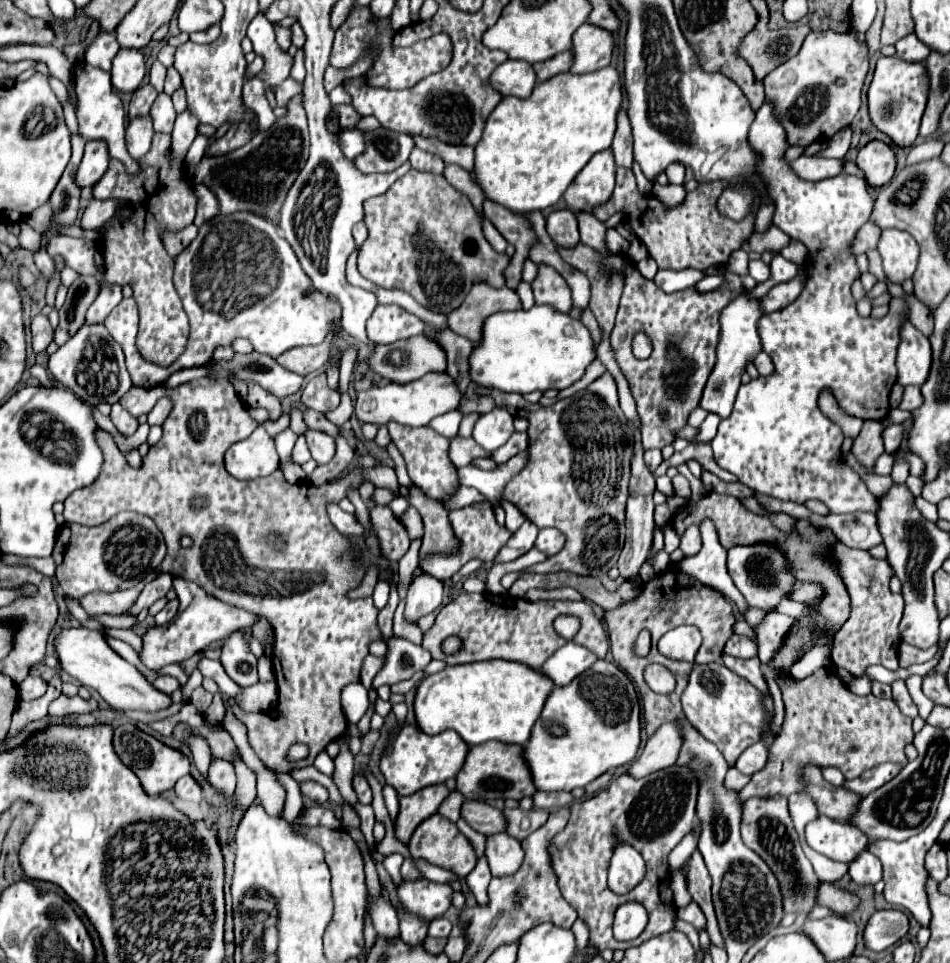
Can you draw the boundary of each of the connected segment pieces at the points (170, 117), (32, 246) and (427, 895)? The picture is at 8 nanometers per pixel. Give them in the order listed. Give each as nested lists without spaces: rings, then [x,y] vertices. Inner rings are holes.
[[[160,94],[154,100],[150,116],[152,116],[154,132],[160,132],[160,134],[170,134],[172,132],[172,126],[174,126],[174,120],[176,120],[176,112],[174,112],[174,106],[172,106],[172,100],[170,100],[168,94]]]
[[[22,220],[22,222],[18,222],[18,226],[20,226],[20,234],[18,234],[18,240],[20,240],[20,246],[22,248],[28,248],[28,250],[38,250],[38,246],[40,246],[40,234],[26,222],[26,220]]]
[[[426,878],[404,880],[398,890],[400,908],[408,914],[420,916],[426,922],[442,916],[450,908],[452,888],[448,884],[436,884]]]

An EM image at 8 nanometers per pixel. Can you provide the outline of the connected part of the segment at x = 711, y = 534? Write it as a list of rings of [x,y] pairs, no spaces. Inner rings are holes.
[[[704,518],[700,522],[700,534],[702,534],[702,550],[692,558],[684,558],[680,562],[680,568],[696,576],[700,582],[722,590],[722,594],[728,596],[744,616],[748,612],[748,602],[736,590],[732,578],[726,572],[726,550],[718,542],[718,534],[710,518]]]

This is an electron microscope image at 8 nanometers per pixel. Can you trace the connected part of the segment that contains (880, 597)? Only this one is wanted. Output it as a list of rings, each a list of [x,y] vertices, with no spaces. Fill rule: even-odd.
[[[832,542],[828,560],[834,564],[850,596],[850,618],[834,636],[832,662],[836,668],[848,670],[854,678],[862,678],[868,666],[880,664],[888,670],[898,668],[898,624],[904,610],[904,600],[888,586],[890,568],[886,560],[874,560],[866,550],[848,548],[842,542]]]

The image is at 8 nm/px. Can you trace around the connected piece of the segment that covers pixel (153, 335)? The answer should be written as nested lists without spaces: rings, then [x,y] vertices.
[[[154,136],[150,152],[138,160],[142,164],[142,172],[138,176],[126,176],[126,170],[118,160],[110,160],[110,166],[102,180],[96,182],[94,186],[94,198],[106,200],[106,198],[118,198],[126,200],[126,204],[132,208],[132,214],[128,218],[118,218],[114,216],[108,222],[108,228],[104,236],[98,242],[98,248],[104,254],[104,280],[100,280],[100,288],[104,284],[130,284],[136,288],[136,303],[139,310],[138,348],[142,354],[148,356],[148,360],[154,360],[160,366],[172,364],[178,354],[182,354],[182,348],[186,346],[188,340],[188,320],[186,314],[182,312],[182,302],[174,290],[172,284],[172,270],[174,270],[174,258],[166,254],[160,234],[164,230],[180,230],[194,220],[196,212],[196,198],[192,192],[190,180],[184,176],[184,164],[178,160],[172,160],[170,154],[170,136]]]

